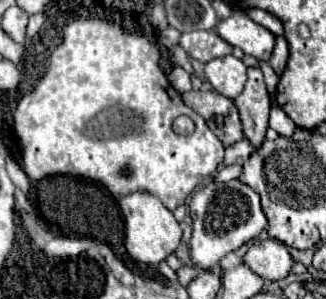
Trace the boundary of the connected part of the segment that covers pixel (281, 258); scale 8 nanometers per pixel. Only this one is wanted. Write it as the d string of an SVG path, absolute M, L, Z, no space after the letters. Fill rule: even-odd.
M264 239L256 241L248 249L248 253L244 255L244 263L262 279L280 281L290 275L294 259L288 253L288 249L280 245L276 239Z

